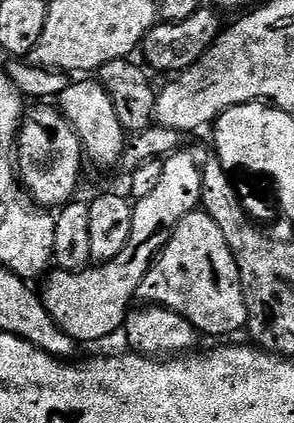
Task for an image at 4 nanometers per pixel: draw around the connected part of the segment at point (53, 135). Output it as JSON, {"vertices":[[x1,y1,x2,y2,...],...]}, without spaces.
{"vertices":[[39,104,24,117,17,139,17,174,30,201,40,208,62,208,72,201,79,177,83,174,85,151,77,132,62,110]]}

